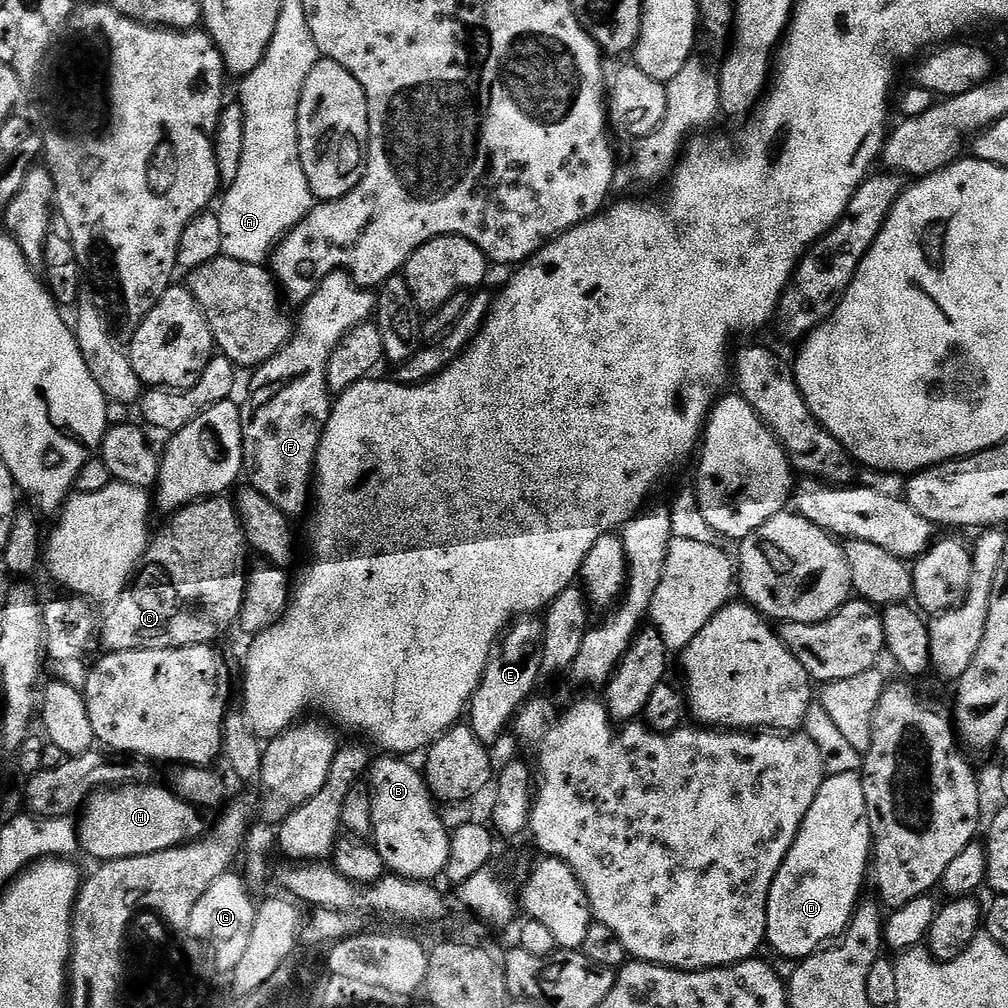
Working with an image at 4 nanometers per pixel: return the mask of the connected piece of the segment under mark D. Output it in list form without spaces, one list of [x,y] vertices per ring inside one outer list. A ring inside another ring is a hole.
[[[859,771],[844,774],[834,774],[828,776],[824,781],[824,785],[818,790],[818,794],[814,798],[814,803],[810,805],[810,810],[806,814],[806,818],[802,822],[802,826],[798,830],[798,834],[794,838],[794,842],[790,846],[790,850],[786,854],[786,858],[782,862],[782,866],[778,870],[778,874],[774,878],[774,882],[770,886],[770,894],[768,895],[768,934],[766,937],[767,947],[773,948],[780,956],[785,956],[791,962],[799,962],[805,956],[812,956],[815,952],[821,951],[829,942],[835,941],[843,936],[844,931],[848,929],[848,924],[852,920],[852,915],[856,912],[857,904],[861,903],[862,895],[860,891],[864,888],[864,875],[870,872],[870,857],[872,856],[872,827],[868,821],[868,807],[866,806],[866,794],[862,790],[862,782],[860,781]]]

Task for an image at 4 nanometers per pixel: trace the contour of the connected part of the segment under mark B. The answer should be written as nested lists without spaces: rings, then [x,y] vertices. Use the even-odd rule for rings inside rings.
[[[396,754],[381,755],[381,760],[373,759],[370,764],[372,795],[372,833],[371,843],[378,850],[385,869],[389,873],[404,876],[408,880],[436,882],[444,875],[446,862],[450,858],[450,829],[444,825],[440,817],[434,797],[428,791],[428,783],[419,767],[407,764],[407,759]]]

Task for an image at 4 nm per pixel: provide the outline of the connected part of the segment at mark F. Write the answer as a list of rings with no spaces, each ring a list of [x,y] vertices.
[[[344,270],[331,272],[310,294],[310,298],[299,309],[300,317],[294,320],[292,340],[282,351],[274,354],[252,376],[252,420],[244,425],[244,470],[248,476],[247,483],[257,488],[282,514],[295,518],[309,511],[310,489],[314,484],[314,469],[316,466],[316,451],[320,445],[322,434],[328,425],[334,403],[333,393],[328,391],[328,363],[342,338],[359,324],[369,323],[376,310],[376,296],[369,289],[358,286],[354,278]]]

